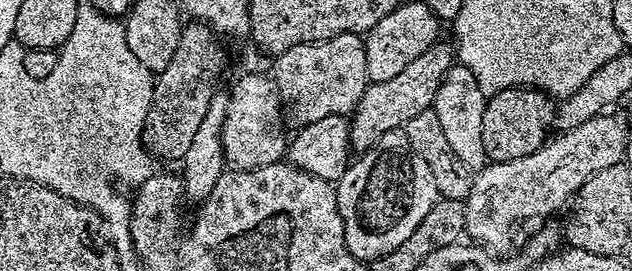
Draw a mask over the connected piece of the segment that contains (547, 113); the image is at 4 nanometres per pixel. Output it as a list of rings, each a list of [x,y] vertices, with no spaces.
[[[532,87],[504,89],[486,100],[483,111],[483,151],[490,162],[523,159],[523,155],[531,155],[535,151],[539,151],[539,147],[544,145],[550,136],[549,128],[552,130],[554,125],[555,105],[549,94]]]

